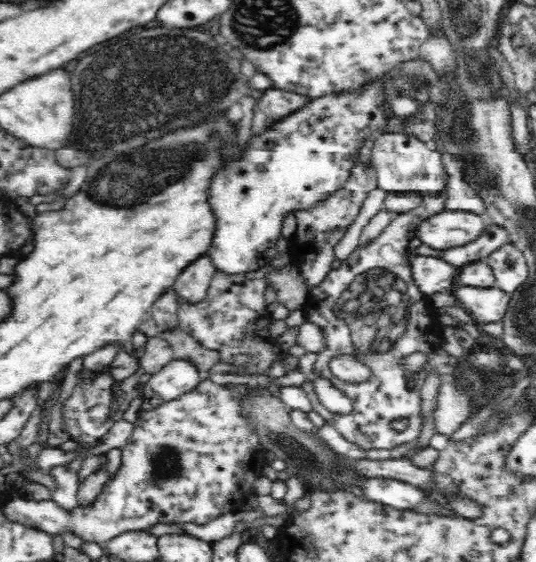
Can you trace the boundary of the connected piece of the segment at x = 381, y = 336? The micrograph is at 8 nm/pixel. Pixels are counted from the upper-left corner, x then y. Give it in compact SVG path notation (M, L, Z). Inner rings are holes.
M445 188L436 191L436 194L427 192L420 207L393 215L390 224L373 243L358 247L341 262L339 268L329 270L325 279L311 288L309 299L301 306L306 319L323 328L327 336L327 347L316 354L318 358L314 361L312 373L333 381L335 387L345 392L353 400L353 411L347 415L331 414L321 405L312 381L303 382L300 387L309 399L308 405L347 441L363 450L389 450L419 437L423 427L420 389L431 369L439 373L441 380L433 413L437 433L451 437L478 409L480 396L476 383L459 369L460 360L443 352L443 342L439 338L441 324L436 320L437 310L412 280L410 256L407 254L417 225L442 213L446 209L446 201ZM343 353L357 353L371 368L371 377L363 383L352 385L339 381L328 363ZM413 353L426 353L429 358L417 373L410 373L403 367L403 358ZM401 419L407 422L406 428L393 428L393 423Z

